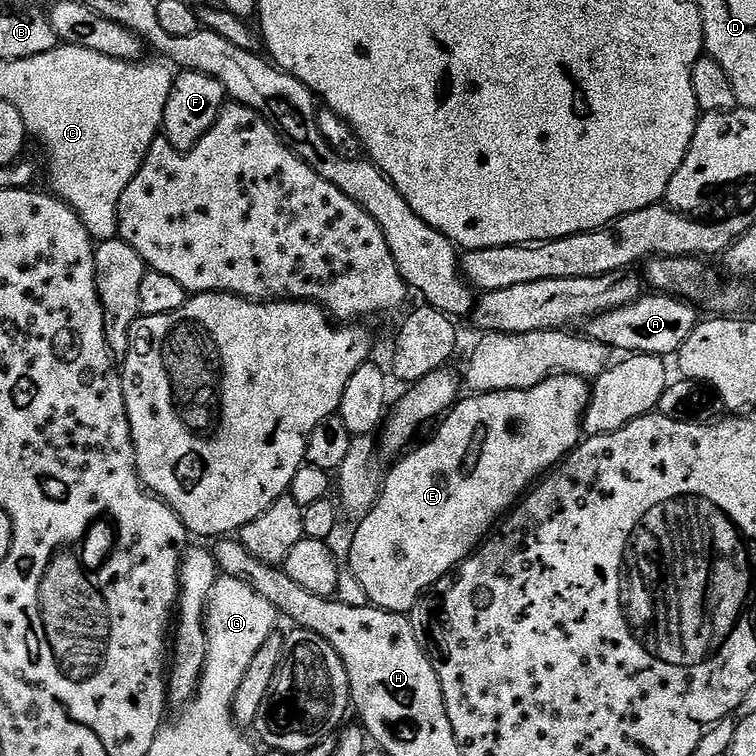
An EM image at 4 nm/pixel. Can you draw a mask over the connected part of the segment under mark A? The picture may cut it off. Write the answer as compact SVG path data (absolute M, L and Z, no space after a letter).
M644 294L640 299L630 302L630 306L598 314L587 321L586 335L602 342L609 350L616 351L617 348L620 354L675 357L698 323L698 315L691 306L693 307L687 299L678 296Z

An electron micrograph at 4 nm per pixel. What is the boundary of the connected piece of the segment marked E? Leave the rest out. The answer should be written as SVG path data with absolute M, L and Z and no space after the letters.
M558 375L551 376L538 386L522 390L515 398L490 398L481 400L479 395L471 397L471 404L457 403L439 421L440 429L433 440L425 442L421 448L413 447L403 458L397 459L392 468L382 480L380 496L371 510L359 521L356 533L352 536L352 549L348 552L347 567L356 576L362 590L368 595L368 603L373 608L381 608L387 612L411 613L416 601L425 595L424 591L431 589L443 576L448 575L460 563L467 560L473 552L479 549L482 541L497 527L498 521L543 477L552 471L582 439L584 409L588 406L590 395L589 385L580 376Z

